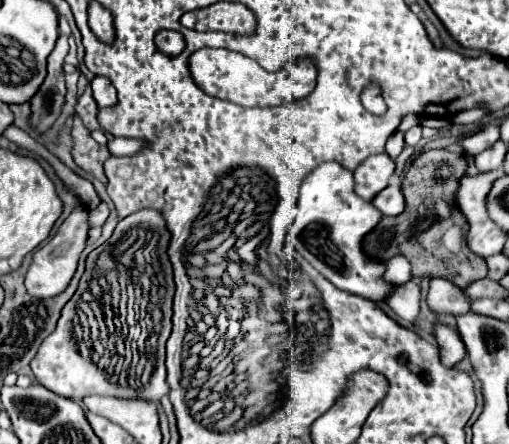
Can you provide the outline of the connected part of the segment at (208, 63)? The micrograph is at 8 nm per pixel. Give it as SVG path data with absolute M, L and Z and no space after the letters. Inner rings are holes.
M224 47L199 49L188 59L188 67L194 83L204 93L216 99L238 103L242 107L270 107L270 105L282 105L288 101L302 99L314 91L316 75L318 75L316 63L308 57L294 59L288 65L284 65L280 71L270 73L262 69L254 59L248 59Z

